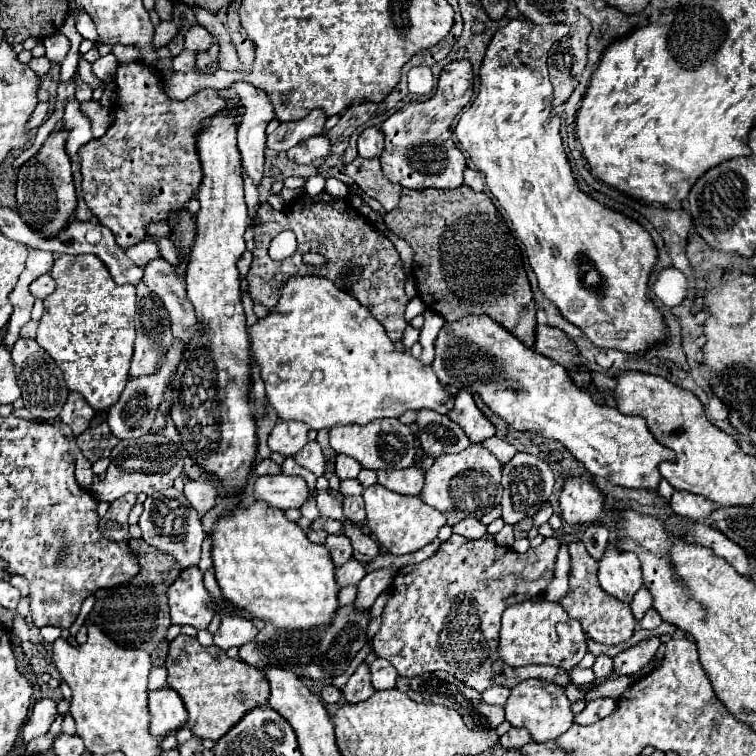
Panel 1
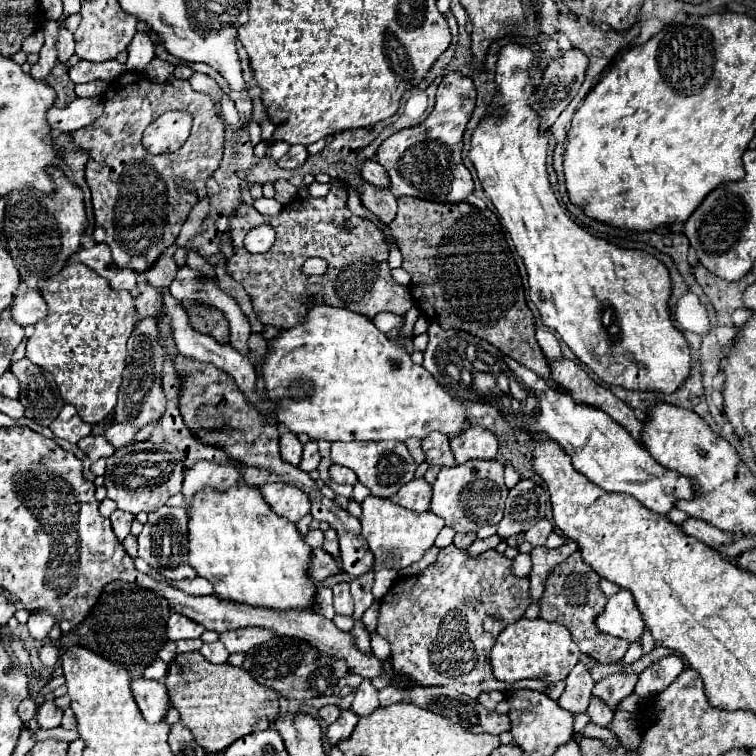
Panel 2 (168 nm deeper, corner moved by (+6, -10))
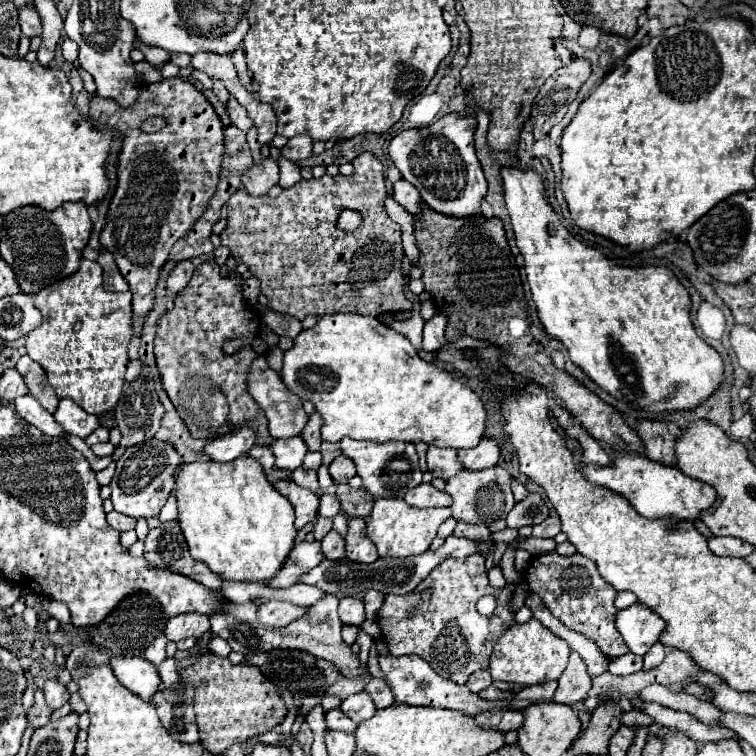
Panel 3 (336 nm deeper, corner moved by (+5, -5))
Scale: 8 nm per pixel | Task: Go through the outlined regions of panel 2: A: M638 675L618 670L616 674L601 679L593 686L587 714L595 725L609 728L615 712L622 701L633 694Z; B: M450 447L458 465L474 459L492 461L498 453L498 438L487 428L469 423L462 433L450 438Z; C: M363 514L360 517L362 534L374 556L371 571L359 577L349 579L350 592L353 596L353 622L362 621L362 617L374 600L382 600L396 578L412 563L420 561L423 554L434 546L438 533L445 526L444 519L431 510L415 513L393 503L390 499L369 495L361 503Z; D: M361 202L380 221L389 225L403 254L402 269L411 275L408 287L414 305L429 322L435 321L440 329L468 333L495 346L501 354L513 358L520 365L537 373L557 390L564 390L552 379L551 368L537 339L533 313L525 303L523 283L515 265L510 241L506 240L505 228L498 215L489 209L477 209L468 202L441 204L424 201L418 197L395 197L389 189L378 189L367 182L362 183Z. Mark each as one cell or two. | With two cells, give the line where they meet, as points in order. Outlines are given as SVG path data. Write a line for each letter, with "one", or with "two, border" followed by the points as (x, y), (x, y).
A: two, border (592, 696), (595, 696), (614, 711)
B: one
C: two, border (372, 570), (373, 581), (371, 591), (374, 599)
D: two, border (398, 198), (397, 212), (389, 225)

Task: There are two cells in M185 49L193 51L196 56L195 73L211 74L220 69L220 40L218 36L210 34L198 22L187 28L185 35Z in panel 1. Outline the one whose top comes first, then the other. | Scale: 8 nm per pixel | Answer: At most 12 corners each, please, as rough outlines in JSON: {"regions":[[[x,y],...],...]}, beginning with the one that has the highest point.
{"regions":[[[196,22],[187,28],[185,49],[211,46],[212,34]],[[212,34],[209,49],[196,50],[195,73],[220,69],[220,40]]]}

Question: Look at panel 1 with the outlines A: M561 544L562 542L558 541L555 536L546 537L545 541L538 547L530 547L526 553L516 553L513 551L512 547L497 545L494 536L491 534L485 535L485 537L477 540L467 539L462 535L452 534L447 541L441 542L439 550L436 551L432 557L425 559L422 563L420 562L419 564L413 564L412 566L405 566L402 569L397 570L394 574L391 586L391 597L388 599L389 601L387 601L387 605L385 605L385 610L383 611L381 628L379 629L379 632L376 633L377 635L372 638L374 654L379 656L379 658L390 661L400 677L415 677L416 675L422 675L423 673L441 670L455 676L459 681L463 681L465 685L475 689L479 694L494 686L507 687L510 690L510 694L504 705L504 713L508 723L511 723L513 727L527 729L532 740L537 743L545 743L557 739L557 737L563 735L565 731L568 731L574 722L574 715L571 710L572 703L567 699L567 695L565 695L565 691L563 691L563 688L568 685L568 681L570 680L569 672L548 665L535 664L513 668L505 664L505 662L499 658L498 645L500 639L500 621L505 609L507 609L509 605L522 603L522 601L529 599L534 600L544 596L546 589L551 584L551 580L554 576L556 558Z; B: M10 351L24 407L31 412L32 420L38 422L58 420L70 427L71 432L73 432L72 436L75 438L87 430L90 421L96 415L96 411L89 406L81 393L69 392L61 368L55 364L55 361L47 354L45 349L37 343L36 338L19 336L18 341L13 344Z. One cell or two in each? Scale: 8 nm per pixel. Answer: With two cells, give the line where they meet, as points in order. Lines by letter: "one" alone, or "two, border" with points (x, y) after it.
A: two, border (562, 688), (550, 679), (530, 677), (517, 683), (510, 690)
B: two, border (70, 392), (58, 412), (58, 419)

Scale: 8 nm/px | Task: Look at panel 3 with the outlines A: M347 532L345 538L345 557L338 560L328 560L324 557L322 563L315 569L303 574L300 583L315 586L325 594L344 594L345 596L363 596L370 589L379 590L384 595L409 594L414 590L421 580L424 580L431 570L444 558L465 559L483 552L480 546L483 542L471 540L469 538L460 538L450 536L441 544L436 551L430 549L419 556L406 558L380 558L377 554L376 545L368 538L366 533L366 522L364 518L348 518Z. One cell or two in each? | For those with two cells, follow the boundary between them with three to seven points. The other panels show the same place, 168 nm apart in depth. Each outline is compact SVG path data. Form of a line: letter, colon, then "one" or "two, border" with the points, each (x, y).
A: two, border (344, 557), (349, 561), (361, 563), (370, 563), (378, 559)

